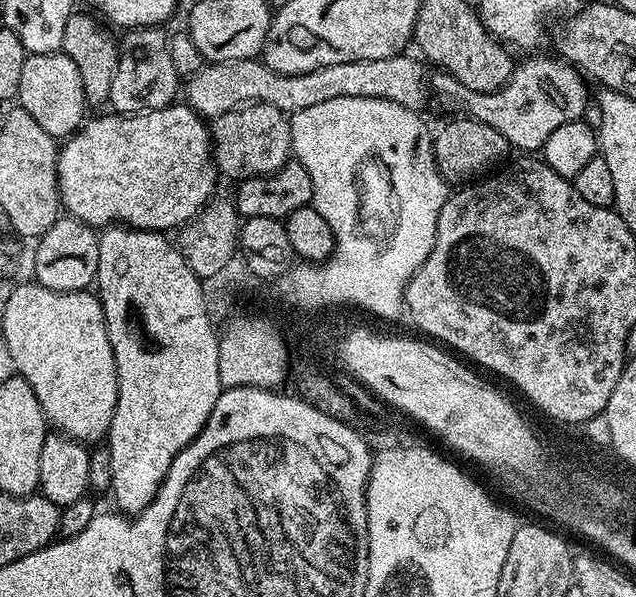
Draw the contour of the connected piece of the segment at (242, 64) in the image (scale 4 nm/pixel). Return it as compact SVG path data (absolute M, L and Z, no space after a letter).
M398 55L396 57L388 57L387 59L359 59L358 61L352 61L351 63L331 63L331 67L319 67L315 71L307 71L303 75L283 75L282 73L276 73L275 71L271 71L268 67L266 67L264 60L261 59L235 59L234 61L205 63L202 64L201 70L197 73L188 74L186 81L189 82L187 82L186 85L184 82L183 97L187 102L189 108L195 110L196 113L200 113L202 118L205 119L218 117L219 115L223 115L227 111L231 111L232 109L239 109L242 105L247 105L250 103L270 105L271 107L275 107L276 109L281 110L281 112L286 115L292 115L298 113L299 111L303 111L303 107L312 107L315 103L324 103L324 101L327 99L339 99L340 97L382 97L383 99L391 99L391 103L399 103L403 107L416 110L418 107L421 107L417 105L421 105L425 101L425 85L427 89L427 77L425 81L426 66L422 64L422 62L418 60L416 56L413 56L414 58L409 56L410 55Z

